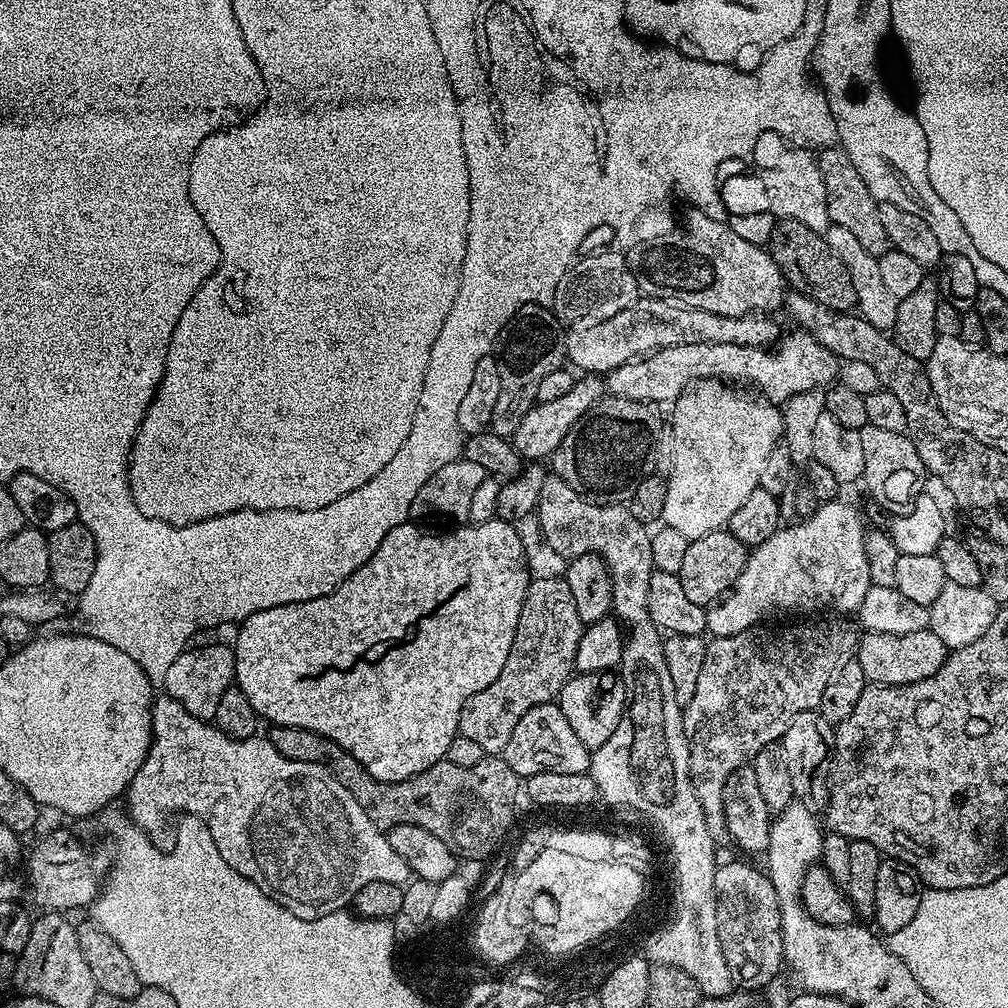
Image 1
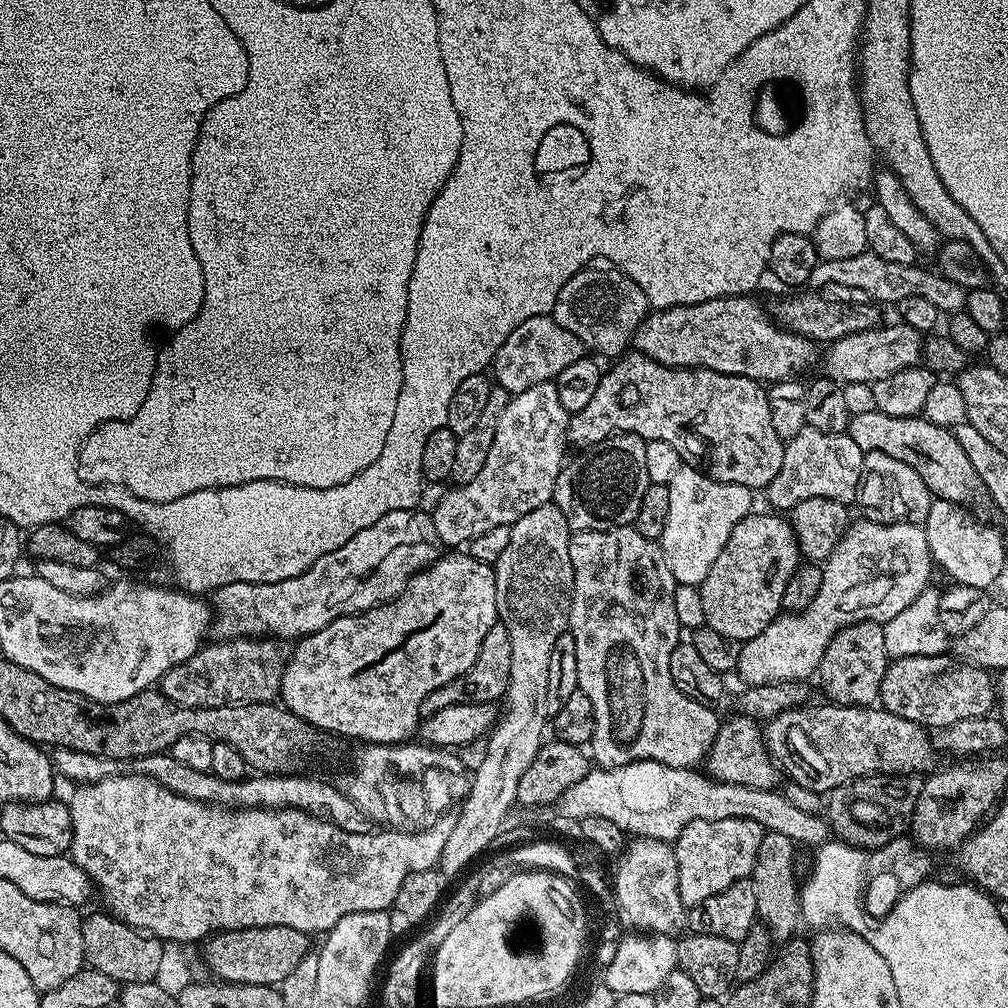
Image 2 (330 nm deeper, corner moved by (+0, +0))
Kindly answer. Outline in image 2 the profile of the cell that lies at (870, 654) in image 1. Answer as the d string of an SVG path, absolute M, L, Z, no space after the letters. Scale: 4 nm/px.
M952 654L893 659L882 678L878 704L890 714L898 714L898 718L906 718L915 724L923 724L929 730L935 730L966 718L989 715L998 704L996 680L989 669L969 664Z

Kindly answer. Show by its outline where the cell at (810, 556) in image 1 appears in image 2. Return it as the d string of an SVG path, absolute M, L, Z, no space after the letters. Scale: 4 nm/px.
M863 518L857 522L849 523L848 529L838 543L836 549L823 561L822 586L815 595L810 606L801 612L787 612L776 617L754 638L743 641L736 652L735 675L740 675L745 685L766 686L790 680L807 681L807 676L819 669L822 654L826 654L826 646L842 630L858 622L874 622L885 624L890 618L902 614L922 590L930 587L928 580L934 573L930 546L926 542L923 527L918 524L879 524L870 518Z

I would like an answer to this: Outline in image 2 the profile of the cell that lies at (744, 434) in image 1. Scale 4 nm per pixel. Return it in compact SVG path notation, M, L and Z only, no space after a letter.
M682 466L668 485L670 490L670 515L666 517L666 530L658 541L664 551L666 566L677 584L699 586L710 574L710 566L722 554L734 526L753 511L753 489L737 484L723 484L696 468Z

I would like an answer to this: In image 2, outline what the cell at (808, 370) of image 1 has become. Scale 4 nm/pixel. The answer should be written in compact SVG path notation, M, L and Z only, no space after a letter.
M895 323L889 328L880 326L833 340L827 349L828 357L824 360L824 368L828 371L825 373L843 385L854 382L874 385L886 382L895 372L904 368L917 367L922 360L922 333L914 330L909 324Z

